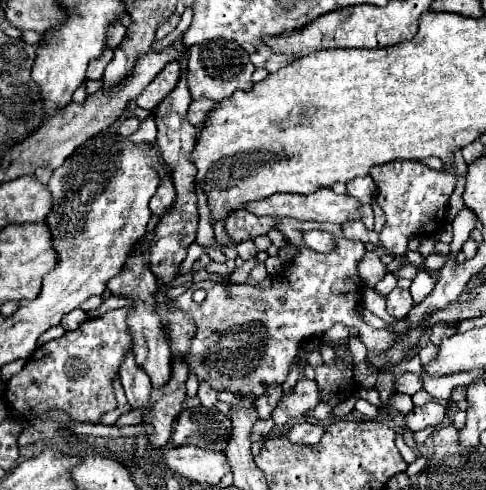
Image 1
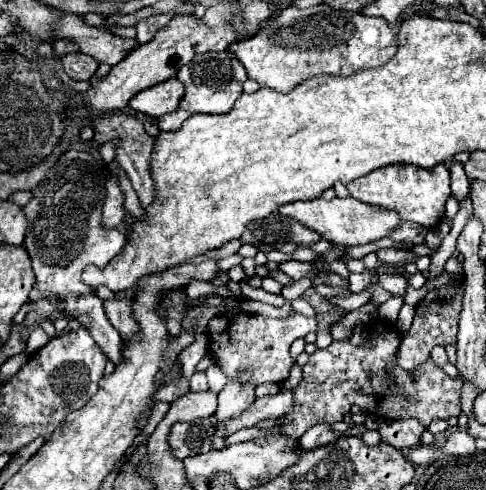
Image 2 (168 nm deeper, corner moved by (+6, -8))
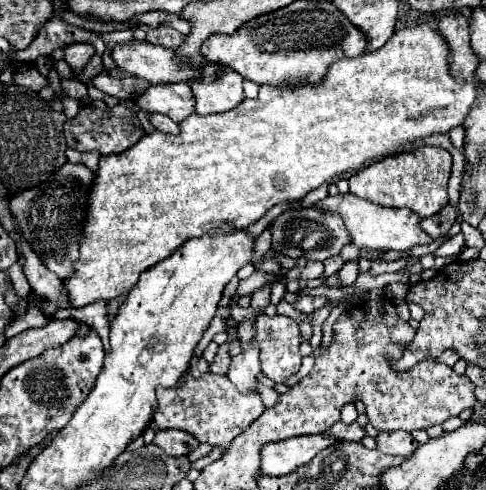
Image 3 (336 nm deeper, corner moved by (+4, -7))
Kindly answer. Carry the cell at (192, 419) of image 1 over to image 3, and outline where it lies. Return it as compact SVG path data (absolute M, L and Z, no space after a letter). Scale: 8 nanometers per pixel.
M167 429L167 431L155 431L155 445L159 445L167 455L179 457L189 455L199 447L199 441L193 435L187 435L187 431L181 429Z

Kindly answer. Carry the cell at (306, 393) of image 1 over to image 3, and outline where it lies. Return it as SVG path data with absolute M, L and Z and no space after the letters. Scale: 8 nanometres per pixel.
M207 373L199 379L183 375L183 379L173 389L159 387L159 407L153 415L155 429L183 429L195 435L201 443L213 447L229 447L235 435L249 427L265 411L261 395L239 395L231 381L221 375Z

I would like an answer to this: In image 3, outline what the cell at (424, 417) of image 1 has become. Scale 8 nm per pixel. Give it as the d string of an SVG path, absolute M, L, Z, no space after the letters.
M381 431L377 435L377 449L389 455L411 457L419 443L407 431Z

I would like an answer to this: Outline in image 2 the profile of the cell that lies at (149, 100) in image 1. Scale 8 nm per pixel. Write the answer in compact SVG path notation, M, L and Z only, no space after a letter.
M171 78L163 84L155 84L143 92L135 94L129 100L129 106L137 112L159 118L163 114L175 112L179 108L183 94L185 94L185 86L177 78Z

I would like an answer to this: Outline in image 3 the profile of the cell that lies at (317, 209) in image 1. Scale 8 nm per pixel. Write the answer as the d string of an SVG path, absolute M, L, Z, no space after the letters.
M351 193L335 195L335 197L329 195L323 201L317 201L315 209L325 211L325 213L337 213L345 223L345 229L349 231L351 243L355 243L361 249L405 251L405 249L411 249L413 245L425 245L425 243L433 241L425 231L421 231L421 227L419 227L421 217L415 215L413 211L409 211L409 209L387 209L387 207L381 207L381 205L371 203L367 199L359 199L357 195L351 195Z

